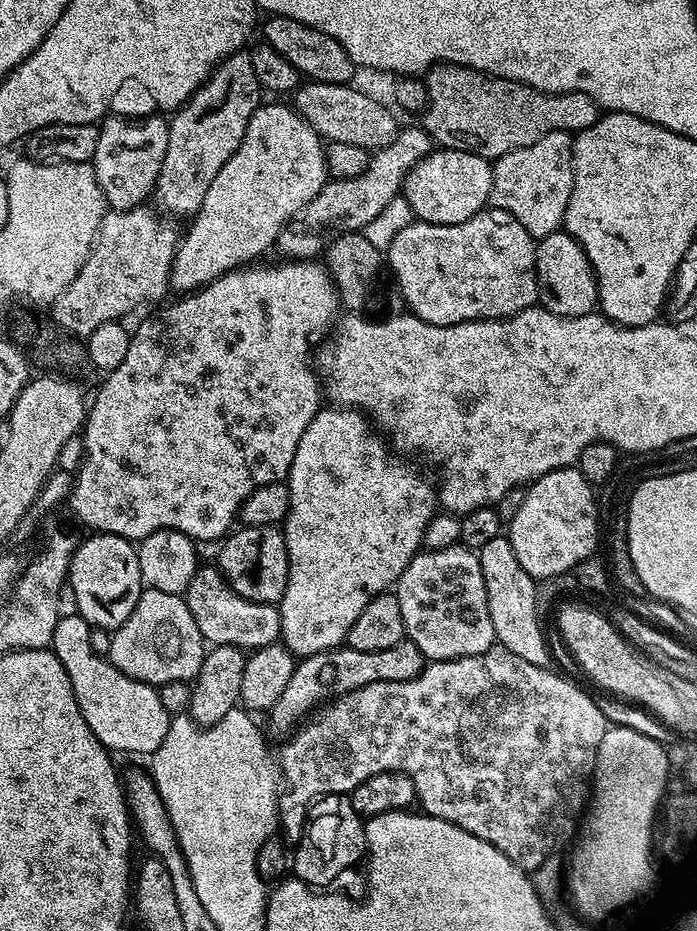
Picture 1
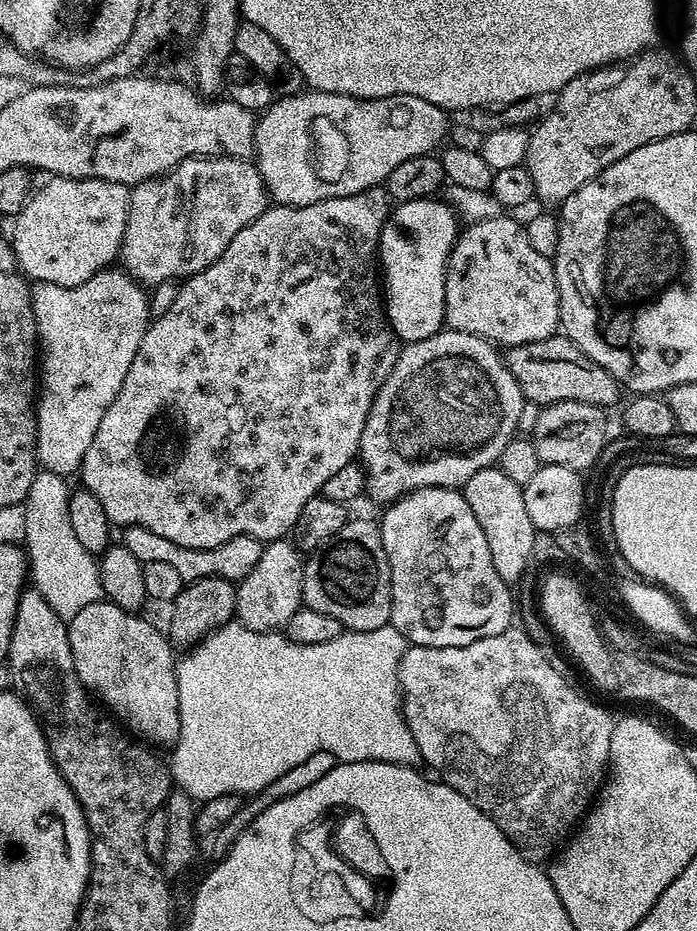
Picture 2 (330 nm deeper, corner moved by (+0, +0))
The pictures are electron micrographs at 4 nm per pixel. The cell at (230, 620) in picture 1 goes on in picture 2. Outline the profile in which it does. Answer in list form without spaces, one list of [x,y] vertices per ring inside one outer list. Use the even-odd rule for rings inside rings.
[[[137,524],[127,525],[123,532],[122,543],[124,548],[130,550],[130,554],[134,554],[134,558],[138,558],[140,564],[144,565],[147,560],[166,562],[174,571],[182,574],[182,578],[186,582],[207,576],[226,578],[233,582],[244,580],[246,574],[250,574],[250,570],[254,570],[258,558],[262,558],[262,550],[265,545],[265,541],[253,536],[239,536],[238,538],[230,538],[230,542],[222,542],[222,546],[187,548],[169,542],[168,539],[162,538],[162,534],[154,534],[154,530],[146,530]]]

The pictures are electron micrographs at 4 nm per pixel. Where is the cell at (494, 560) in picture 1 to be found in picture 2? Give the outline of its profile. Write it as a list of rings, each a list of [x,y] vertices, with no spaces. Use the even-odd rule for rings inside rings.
[[[493,466],[478,470],[474,478],[464,483],[462,491],[466,502],[470,502],[470,510],[474,510],[474,518],[478,518],[478,526],[482,526],[482,534],[486,534],[486,542],[490,545],[490,562],[494,562],[498,578],[510,586],[515,585],[524,572],[529,571],[531,550],[535,546],[537,534],[526,510],[523,487],[511,478],[506,478],[498,466]]]

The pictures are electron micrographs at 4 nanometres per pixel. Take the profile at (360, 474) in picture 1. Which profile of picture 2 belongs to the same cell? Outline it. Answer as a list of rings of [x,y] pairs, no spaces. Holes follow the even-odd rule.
[[[451,330],[438,331],[430,338],[422,338],[422,342],[404,344],[401,347],[400,356],[394,362],[394,370],[390,370],[386,382],[382,382],[382,386],[372,399],[370,414],[366,418],[366,426],[362,430],[358,460],[366,477],[366,496],[377,500],[380,506],[387,506],[392,501],[405,496],[406,493],[413,492],[416,488],[455,488],[460,490],[463,489],[467,480],[474,478],[474,474],[478,474],[478,470],[491,468],[499,461],[502,450],[506,450],[506,446],[517,435],[516,427],[520,424],[520,415],[523,414],[524,408],[526,409],[526,401],[514,374],[510,374],[505,357],[501,353],[499,356],[495,351],[499,352],[489,341],[480,336]]]

